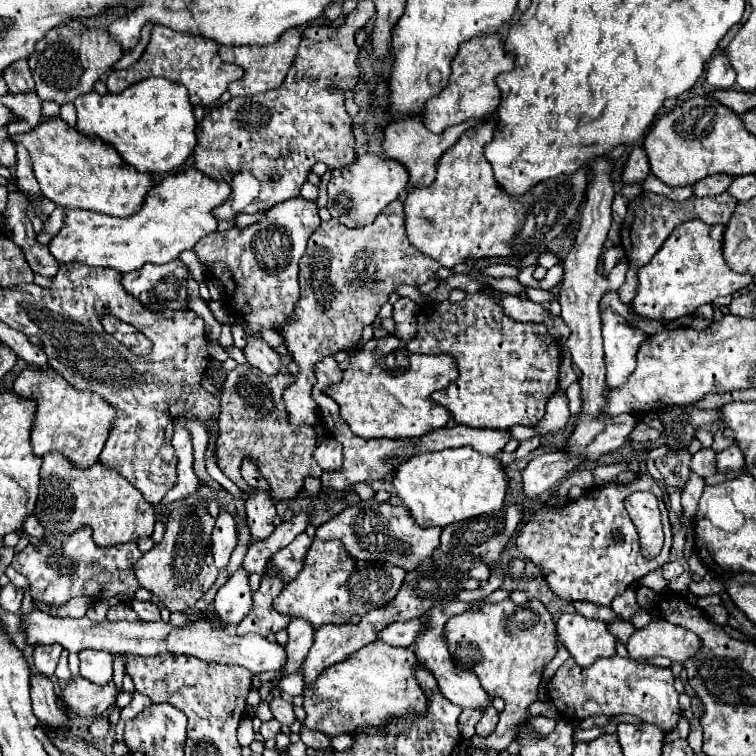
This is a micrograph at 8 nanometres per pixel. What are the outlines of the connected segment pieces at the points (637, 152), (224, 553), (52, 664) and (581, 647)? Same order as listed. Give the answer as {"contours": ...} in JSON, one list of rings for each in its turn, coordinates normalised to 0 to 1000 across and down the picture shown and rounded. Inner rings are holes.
{"contours":[[[[839,193],[833,201],[833,209],[828,214],[825,222],[825,243],[836,243],[836,241],[852,241],[854,233],[860,230],[860,217],[857,217],[857,206],[852,201],[849,193]]],[[[291,669],[288,685],[286,685],[286,698],[280,706],[280,735],[286,741],[286,751],[299,751],[304,733],[312,722],[312,693],[310,685],[299,677],[296,669]]],[[[53,854],[53,857],[45,857],[45,884],[48,884],[48,889],[53,889],[53,892],[58,892],[63,897],[71,894],[79,862],[82,862],[79,854]]],[[[757,810],[757,812],[743,812],[735,825],[738,825],[738,841],[741,841],[741,847],[746,849],[746,854],[754,862],[754,868],[767,881],[780,881],[794,868],[802,868],[802,870],[815,868],[815,841],[807,839],[802,823],[780,820],[780,817],[772,817],[772,815]]]]}

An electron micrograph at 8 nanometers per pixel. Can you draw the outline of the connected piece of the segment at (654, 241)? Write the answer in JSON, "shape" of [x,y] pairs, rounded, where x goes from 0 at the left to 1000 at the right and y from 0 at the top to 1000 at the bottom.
{"shape":[[[849,254],[847,259],[836,262],[831,270],[831,280],[823,294],[823,302],[820,302],[823,328],[825,328],[825,339],[831,344],[828,370],[817,381],[820,397],[825,402],[833,402],[839,397],[841,381],[844,381],[844,357],[862,344],[868,331],[878,323],[878,317],[886,312],[886,307],[897,296],[918,291],[918,288],[923,288],[934,296],[963,296],[974,270],[976,270],[976,265],[971,259],[966,259],[963,254],[958,254],[952,259],[942,259],[942,262],[939,259],[937,262],[910,262],[905,267],[892,267],[892,265],[884,265],[884,262],[878,262],[873,257],[862,257],[862,254]]]}

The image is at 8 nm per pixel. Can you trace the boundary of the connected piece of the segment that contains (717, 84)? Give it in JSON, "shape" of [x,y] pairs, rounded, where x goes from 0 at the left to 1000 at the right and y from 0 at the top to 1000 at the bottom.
{"shape":[[[958,69],[937,82],[934,103],[937,103],[937,111],[944,116],[968,116],[971,114],[974,95]]]}

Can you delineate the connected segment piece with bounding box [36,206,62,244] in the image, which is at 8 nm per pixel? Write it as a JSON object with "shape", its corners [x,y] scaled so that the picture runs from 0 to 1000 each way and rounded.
{"shape":[[[77,272],[77,275],[71,278],[71,283],[58,294],[56,307],[48,310],[48,317],[50,317],[53,323],[63,323],[63,317],[69,317],[69,312],[74,312],[74,307],[77,307],[79,302],[82,302],[82,275]]]}

